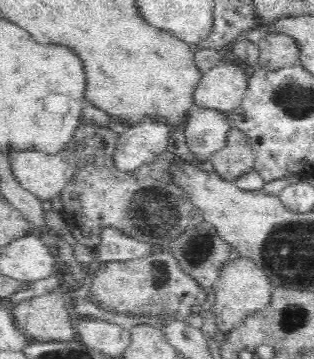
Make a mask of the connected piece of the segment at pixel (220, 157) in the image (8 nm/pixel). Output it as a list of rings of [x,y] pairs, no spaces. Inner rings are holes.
[[[232,128],[228,133],[226,145],[211,153],[210,160],[214,171],[222,179],[233,181],[252,171],[256,158],[252,144],[250,144],[244,132]]]

